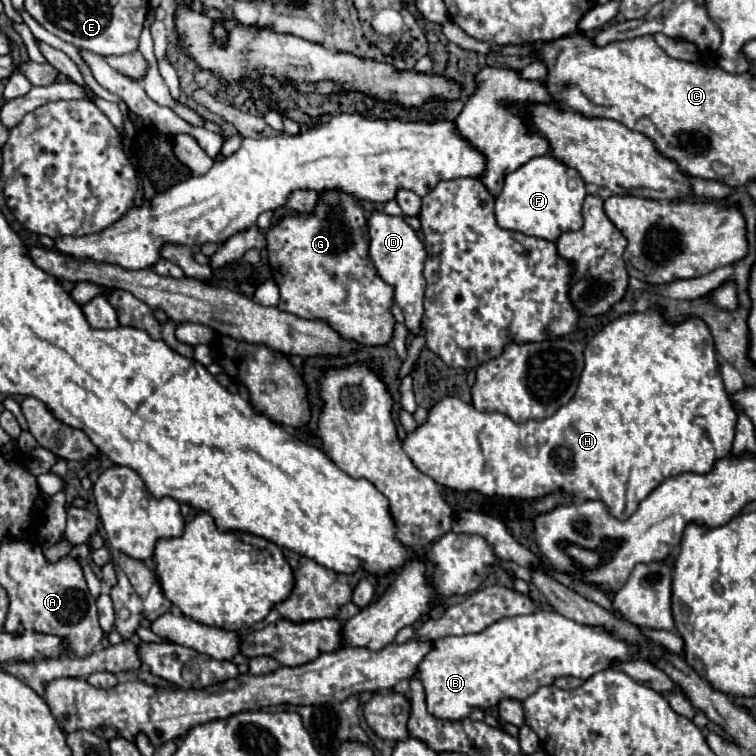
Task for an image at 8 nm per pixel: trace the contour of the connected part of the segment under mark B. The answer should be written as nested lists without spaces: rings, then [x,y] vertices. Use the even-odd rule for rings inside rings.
[[[540,610],[528,616],[514,616],[514,618],[498,620],[478,634],[446,636],[446,638],[434,640],[434,648],[418,666],[416,676],[424,684],[428,712],[436,718],[460,720],[460,718],[466,718],[474,706],[486,710],[486,708],[496,706],[502,698],[514,698],[522,702],[530,694],[534,694],[540,686],[552,684],[554,678],[560,678],[560,676],[576,676],[576,678],[588,680],[592,674],[612,668],[614,662],[628,662],[628,660],[658,662],[666,654],[668,652],[660,642],[632,644],[632,642],[626,642],[624,638],[614,636],[614,632],[606,630],[604,626],[588,626],[588,624],[568,620],[554,610]]]

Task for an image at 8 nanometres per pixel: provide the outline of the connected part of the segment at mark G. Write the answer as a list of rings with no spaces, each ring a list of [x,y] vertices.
[[[326,190],[326,192],[320,192],[320,202],[316,206],[316,210],[312,214],[296,214],[296,216],[286,216],[284,220],[280,220],[276,226],[272,226],[268,232],[266,232],[266,240],[268,240],[268,262],[270,262],[270,270],[272,270],[272,276],[280,288],[280,302],[278,302],[278,308],[284,310],[284,312],[290,312],[294,316],[300,316],[300,318],[306,318],[306,320],[324,320],[328,322],[342,338],[346,340],[352,340],[356,344],[364,344],[364,346],[384,346],[392,340],[394,336],[394,326],[396,326],[396,320],[392,316],[392,306],[394,306],[394,286],[386,284],[374,264],[370,262],[368,258],[368,230],[366,230],[366,216],[364,216],[364,210],[358,206],[358,200],[350,194],[344,194],[340,190]]]

